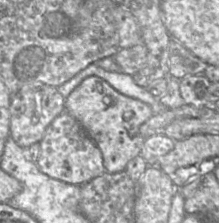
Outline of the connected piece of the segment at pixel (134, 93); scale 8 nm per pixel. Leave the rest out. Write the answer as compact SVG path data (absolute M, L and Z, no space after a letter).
M92 63L85 69L77 73L73 78L58 86L57 89L60 94L66 98L85 78L89 76L97 76L109 83L119 93L138 99L148 104L153 113L159 113L164 110L160 104L159 99L151 95L148 89L138 86L131 75L123 72L109 72Z

